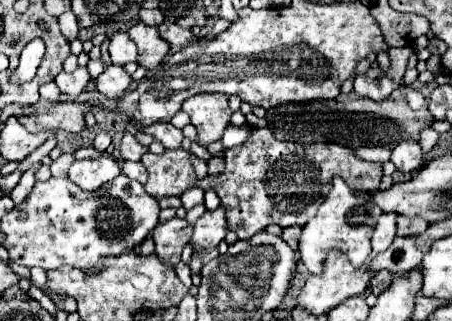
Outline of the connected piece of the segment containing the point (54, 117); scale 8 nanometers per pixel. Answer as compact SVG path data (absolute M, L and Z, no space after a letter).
M63 102L49 112L39 112L31 116L19 116L21 124L29 128L29 132L39 130L65 130L65 132L81 132L83 128L83 114L91 106L81 106L79 102Z

